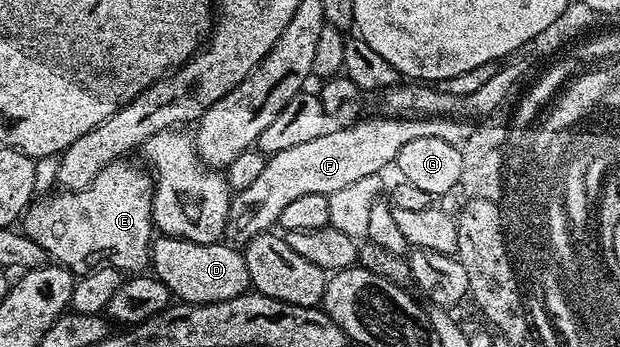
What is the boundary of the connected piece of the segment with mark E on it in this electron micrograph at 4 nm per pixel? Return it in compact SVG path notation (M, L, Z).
M123 159L106 166L90 182L90 186L78 189L77 192L57 191L43 198L33 199L27 212L22 217L22 231L55 263L69 268L73 274L93 272L99 268L117 268L122 274L140 274L149 267L150 245L154 239L152 222L152 197L154 181L147 171L139 172L136 168L124 164Z

